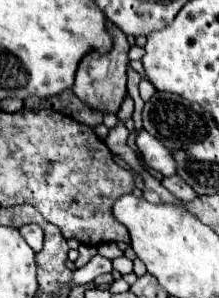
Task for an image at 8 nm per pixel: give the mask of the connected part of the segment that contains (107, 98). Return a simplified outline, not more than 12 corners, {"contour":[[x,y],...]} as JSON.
{"contour":[[108,21],[110,51],[88,53],[72,91],[98,111],[126,95],[128,37]]}

